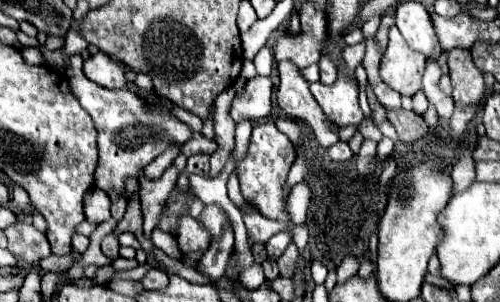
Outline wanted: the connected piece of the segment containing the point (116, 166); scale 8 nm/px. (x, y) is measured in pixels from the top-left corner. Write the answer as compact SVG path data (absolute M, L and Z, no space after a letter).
M71 55L65 59L65 77L71 85L73 95L79 99L83 109L93 117L95 129L99 133L99 165L95 173L95 185L103 189L107 195L109 191L115 193L111 199L111 217L121 221L127 209L125 197L125 183L127 179L137 179L139 171L143 171L157 155L161 155L171 145L183 145L193 137L193 131L187 123L179 121L175 115L165 113L161 109L149 109L147 101L137 97L127 89L103 89L89 81L83 73L83 57Z

